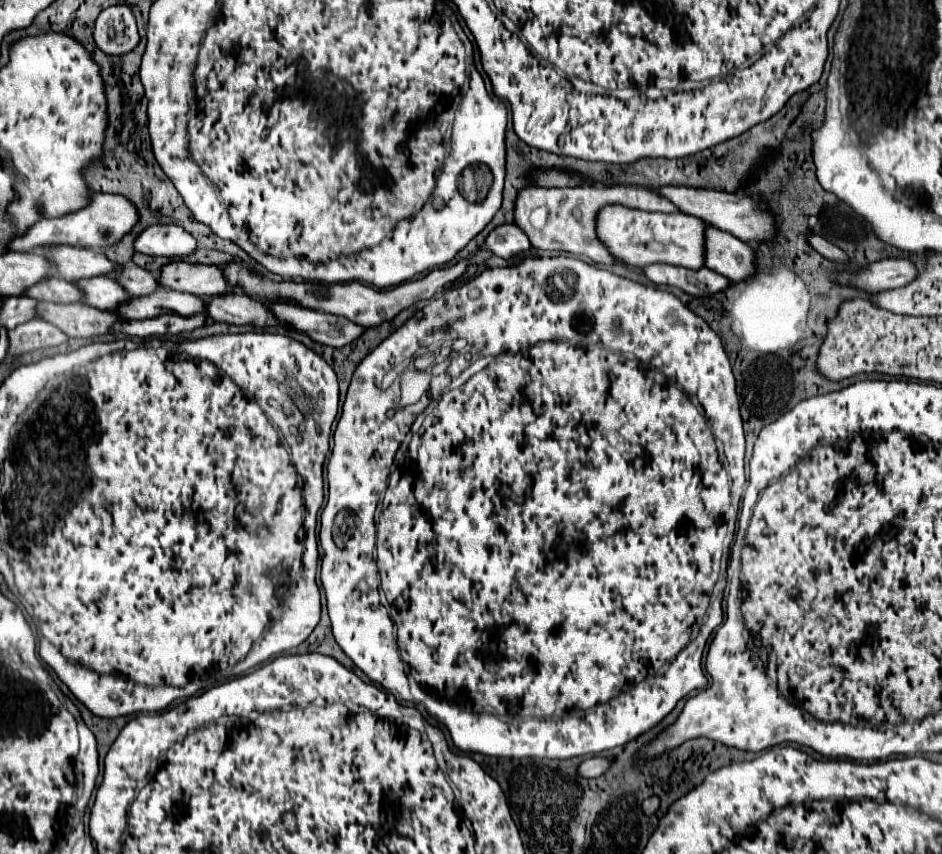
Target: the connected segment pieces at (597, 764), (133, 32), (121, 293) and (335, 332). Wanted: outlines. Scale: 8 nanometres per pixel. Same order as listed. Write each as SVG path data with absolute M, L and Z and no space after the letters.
M591 757L579 765L579 773L583 777L599 777L609 769L609 765L611 765L611 761L607 757Z
M115 5L99 13L95 23L95 43L109 55L123 55L137 47L139 33L131 7Z
M91 277L79 281L77 285L85 293L85 303L97 309L113 311L131 299L127 291L111 277Z
M275 303L271 305L271 311L279 315L281 323L291 323L295 325L295 329L309 335L313 341L331 345L331 347L349 345L365 331L365 327L351 323L349 319L343 319L341 315L301 309L293 303Z

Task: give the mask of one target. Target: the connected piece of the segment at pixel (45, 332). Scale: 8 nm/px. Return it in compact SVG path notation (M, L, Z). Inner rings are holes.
M43 319L27 321L11 331L7 331L9 337L9 351L7 357L17 357L23 353L31 353L35 349L61 345L67 341L67 335L59 331L59 327L45 323Z

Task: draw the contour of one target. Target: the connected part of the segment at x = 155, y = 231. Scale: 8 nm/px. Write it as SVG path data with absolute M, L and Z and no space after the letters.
M155 225L145 229L137 241L135 251L145 255L163 255L163 257L185 257L197 251L197 241L193 235L183 231L177 225Z

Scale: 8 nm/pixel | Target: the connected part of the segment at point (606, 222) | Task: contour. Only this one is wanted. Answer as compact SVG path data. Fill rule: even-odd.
M609 205L599 211L597 233L607 249L627 265L679 265L687 269L705 267L705 229L707 223L685 213L647 213L639 209L627 209L621 205Z

